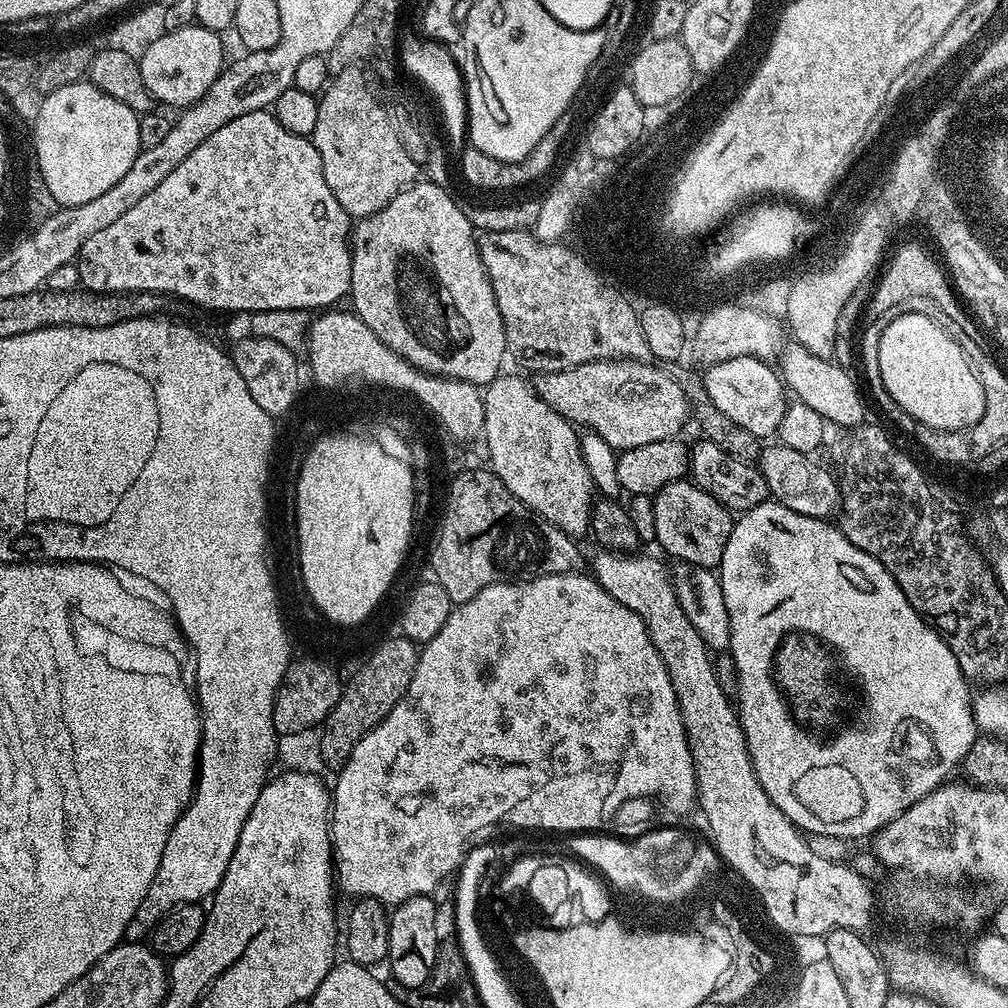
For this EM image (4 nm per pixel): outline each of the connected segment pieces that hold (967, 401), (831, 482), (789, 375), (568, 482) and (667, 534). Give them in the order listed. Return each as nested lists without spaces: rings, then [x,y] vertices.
[[[918,311],[893,315],[883,325],[878,366],[890,398],[894,398],[915,423],[935,428],[937,433],[975,429],[986,410],[982,382],[964,347],[943,324]]]
[[[772,442],[760,452],[758,467],[768,483],[771,499],[807,517],[829,519],[835,515],[840,504],[840,486],[837,477],[820,466],[811,455],[794,450],[779,442]]]
[[[792,342],[785,347],[779,357],[778,371],[787,391],[799,403],[810,406],[810,410],[817,412],[829,425],[841,424],[842,427],[848,428],[847,430],[855,429],[865,419],[864,400],[860,397],[851,374],[846,369],[831,364],[830,361],[831,359],[816,356],[802,345]]]
[[[504,372],[496,376],[482,395],[482,436],[486,438],[490,470],[519,501],[569,536],[578,538],[580,534],[586,534],[591,527],[596,489],[581,452],[575,425],[537,395],[529,381],[514,374]]]
[[[691,479],[675,480],[652,497],[654,502],[655,543],[661,544],[676,562],[715,569],[726,550],[730,530],[734,523],[733,513],[729,512],[718,498],[706,494]]]

